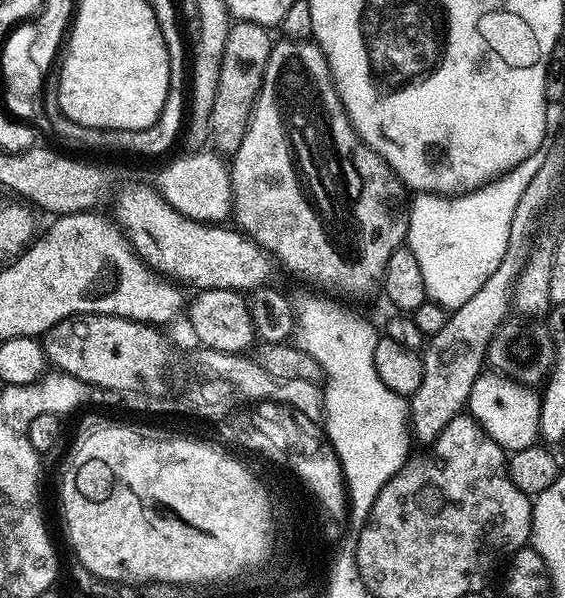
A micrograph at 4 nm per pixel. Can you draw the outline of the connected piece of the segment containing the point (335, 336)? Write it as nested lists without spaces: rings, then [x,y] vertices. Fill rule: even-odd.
[[[310,299],[297,306],[296,309],[296,345],[308,355],[312,355],[324,373],[324,417],[326,413],[326,429],[330,432],[329,444],[338,456],[342,465],[342,475],[346,485],[348,505],[354,509],[354,517],[358,521],[370,518],[376,497],[387,483],[407,464],[406,457],[412,441],[408,434],[408,401],[396,395],[396,391],[388,391],[384,383],[380,383],[380,375],[376,375],[376,343],[379,334],[374,333],[372,326],[364,318],[350,313],[342,313],[316,299]]]

